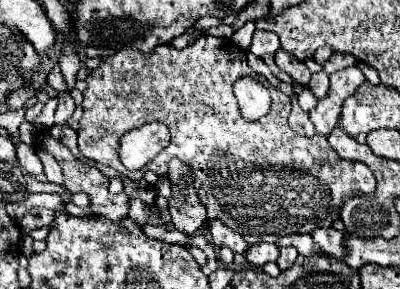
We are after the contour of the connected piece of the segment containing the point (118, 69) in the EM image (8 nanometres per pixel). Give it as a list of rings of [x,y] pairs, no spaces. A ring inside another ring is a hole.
[[[203,35],[203,37],[197,37],[195,43],[189,45],[189,47],[185,47],[185,49],[175,49],[175,47],[171,47],[171,45],[161,45],[159,49],[155,49],[155,51],[151,51],[151,53],[141,53],[141,51],[135,51],[133,47],[125,47],[125,49],[117,51],[113,57],[105,59],[103,65],[101,65],[99,69],[91,71],[91,73],[87,75],[87,79],[85,79],[85,81],[87,81],[87,89],[83,91],[83,117],[81,117],[79,127],[77,127],[77,145],[79,145],[79,153],[81,153],[85,159],[89,159],[89,161],[95,161],[95,163],[103,163],[103,165],[107,165],[107,167],[113,167],[113,169],[119,171],[121,175],[131,175],[131,171],[127,171],[127,169],[121,165],[119,155],[117,155],[121,135],[125,135],[127,131],[131,131],[131,129],[135,129],[135,127],[141,127],[141,125],[145,125],[145,123],[151,123],[151,121],[165,123],[165,125],[169,127],[169,131],[171,131],[171,141],[169,141],[169,145],[167,145],[151,163],[147,163],[145,169],[141,169],[139,173],[133,171],[133,179],[141,179],[145,171],[153,171],[155,175],[167,175],[167,163],[169,163],[169,159],[179,157],[183,163],[191,165],[191,169],[193,169],[193,175],[195,175],[195,189],[197,189],[197,195],[199,195],[201,203],[207,207],[207,219],[209,219],[209,221],[211,221],[211,219],[223,221],[223,223],[225,223],[227,227],[231,227],[233,231],[239,231],[239,233],[243,235],[243,239],[245,239],[247,243],[251,243],[251,245],[253,245],[253,243],[259,243],[259,241],[277,243],[283,235],[291,235],[291,233],[295,233],[295,231],[299,231],[299,233],[313,233],[317,227],[331,227],[331,225],[339,219],[341,207],[343,207],[343,203],[347,203],[347,199],[357,197],[357,195],[369,195],[371,191],[375,191],[377,181],[375,181],[375,177],[373,177],[373,171],[371,171],[367,165],[363,165],[363,163],[359,163],[359,161],[349,161],[349,159],[339,157],[339,155],[333,151],[333,147],[329,147],[329,141],[327,141],[327,137],[323,137],[323,135],[315,135],[315,137],[309,139],[309,137],[301,137],[301,135],[297,135],[297,133],[293,133],[293,131],[289,129],[289,125],[287,125],[287,115],[291,113],[291,99],[289,99],[285,93],[281,93],[279,89],[273,87],[273,105],[271,105],[271,109],[269,109],[269,113],[267,113],[265,117],[261,117],[261,119],[257,119],[257,121],[245,119],[245,117],[241,115],[239,105],[237,105],[237,99],[235,99],[235,95],[233,95],[233,83],[235,83],[239,77],[243,77],[243,75],[251,75],[251,77],[259,79],[263,85],[267,85],[267,79],[265,79],[263,75],[253,73],[253,71],[247,67],[247,57],[245,57],[245,53],[239,51],[237,47],[229,47],[229,45],[227,45],[227,39],[221,39],[221,37],[205,37],[205,35]]]

